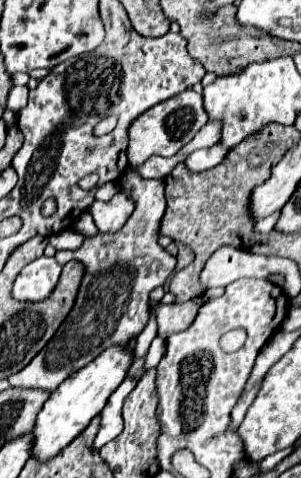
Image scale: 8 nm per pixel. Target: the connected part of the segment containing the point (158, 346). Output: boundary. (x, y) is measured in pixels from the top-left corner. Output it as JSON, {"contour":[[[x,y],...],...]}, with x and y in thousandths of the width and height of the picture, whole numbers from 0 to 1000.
{"contour":[[[515,705],[502,726],[495,726],[495,738],[488,738],[488,751],[482,751],[482,772],[502,772],[502,768],[522,768],[535,747],[548,738],[548,713],[535,705]]]}

